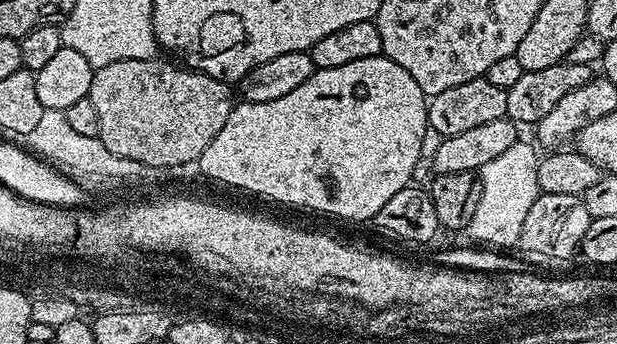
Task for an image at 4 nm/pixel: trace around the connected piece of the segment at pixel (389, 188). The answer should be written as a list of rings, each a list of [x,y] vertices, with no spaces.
[[[369,57],[368,59],[356,59],[356,63],[344,63],[344,67],[332,67],[331,69],[315,69],[314,73],[305,83],[300,83],[296,91],[289,95],[283,95],[281,99],[271,99],[269,103],[248,103],[242,101],[235,104],[234,110],[228,115],[228,123],[220,127],[220,135],[204,147],[196,162],[199,169],[206,177],[219,181],[222,185],[231,185],[234,189],[247,189],[250,193],[259,193],[262,197],[271,197],[282,205],[295,205],[298,209],[315,209],[318,213],[331,213],[334,217],[343,217],[346,221],[369,222],[396,195],[396,191],[407,188],[411,184],[410,176],[414,168],[420,165],[420,139],[424,139],[424,131],[428,127],[426,119],[426,106],[428,98],[425,93],[416,87],[416,79],[400,67],[400,63],[392,63],[387,57]]]

